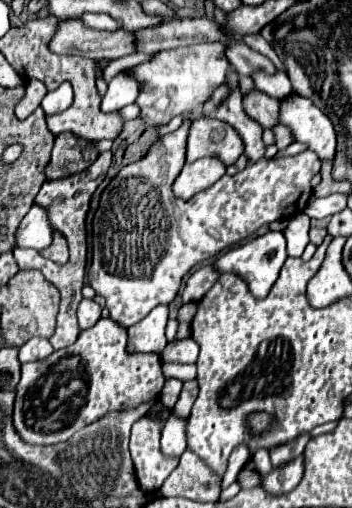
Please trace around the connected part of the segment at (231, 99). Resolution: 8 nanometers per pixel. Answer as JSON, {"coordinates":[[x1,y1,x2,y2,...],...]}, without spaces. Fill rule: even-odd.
{"coordinates":[[221,83,213,91,213,95,203,103,203,113,205,117,213,117,213,119,229,123,241,135,245,143,245,153,251,163,263,157,265,153,265,145,261,141,263,127,259,127,259,123,255,123,253,119,245,115,239,87,229,87,227,83]]}

